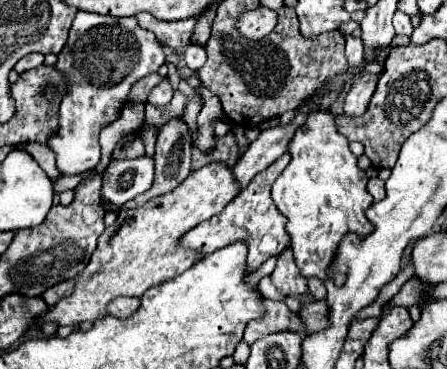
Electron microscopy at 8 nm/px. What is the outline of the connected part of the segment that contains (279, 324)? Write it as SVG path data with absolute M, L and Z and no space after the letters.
M262 297L262 307L264 307L264 317L250 321L244 331L244 341L252 345L254 341L276 333L276 331L298 331L302 333L302 323L298 321L298 315L292 313L284 301L272 301Z

